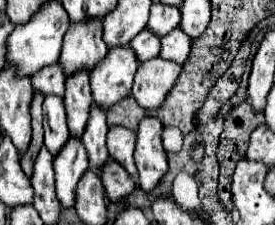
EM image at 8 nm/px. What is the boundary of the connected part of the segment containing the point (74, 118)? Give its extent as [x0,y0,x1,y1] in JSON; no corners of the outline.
[64,77,92,139]

